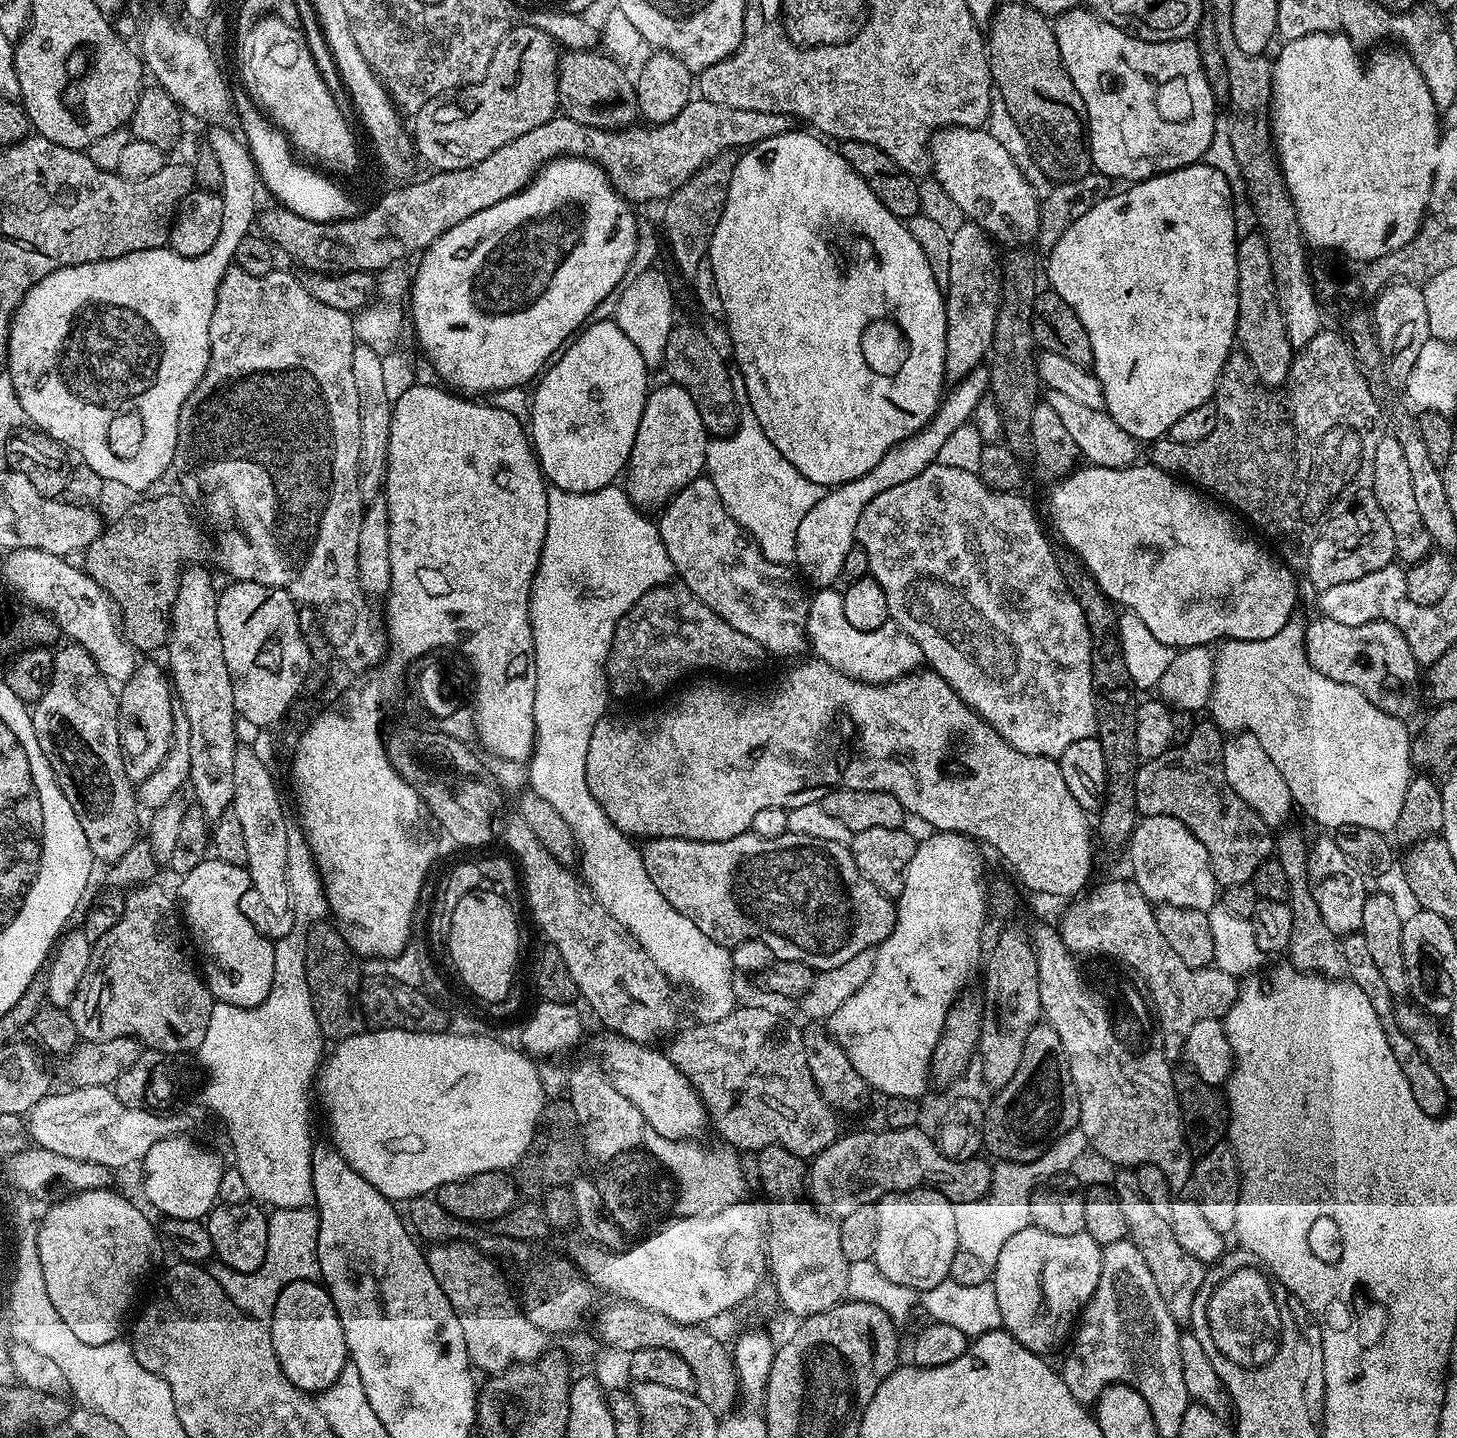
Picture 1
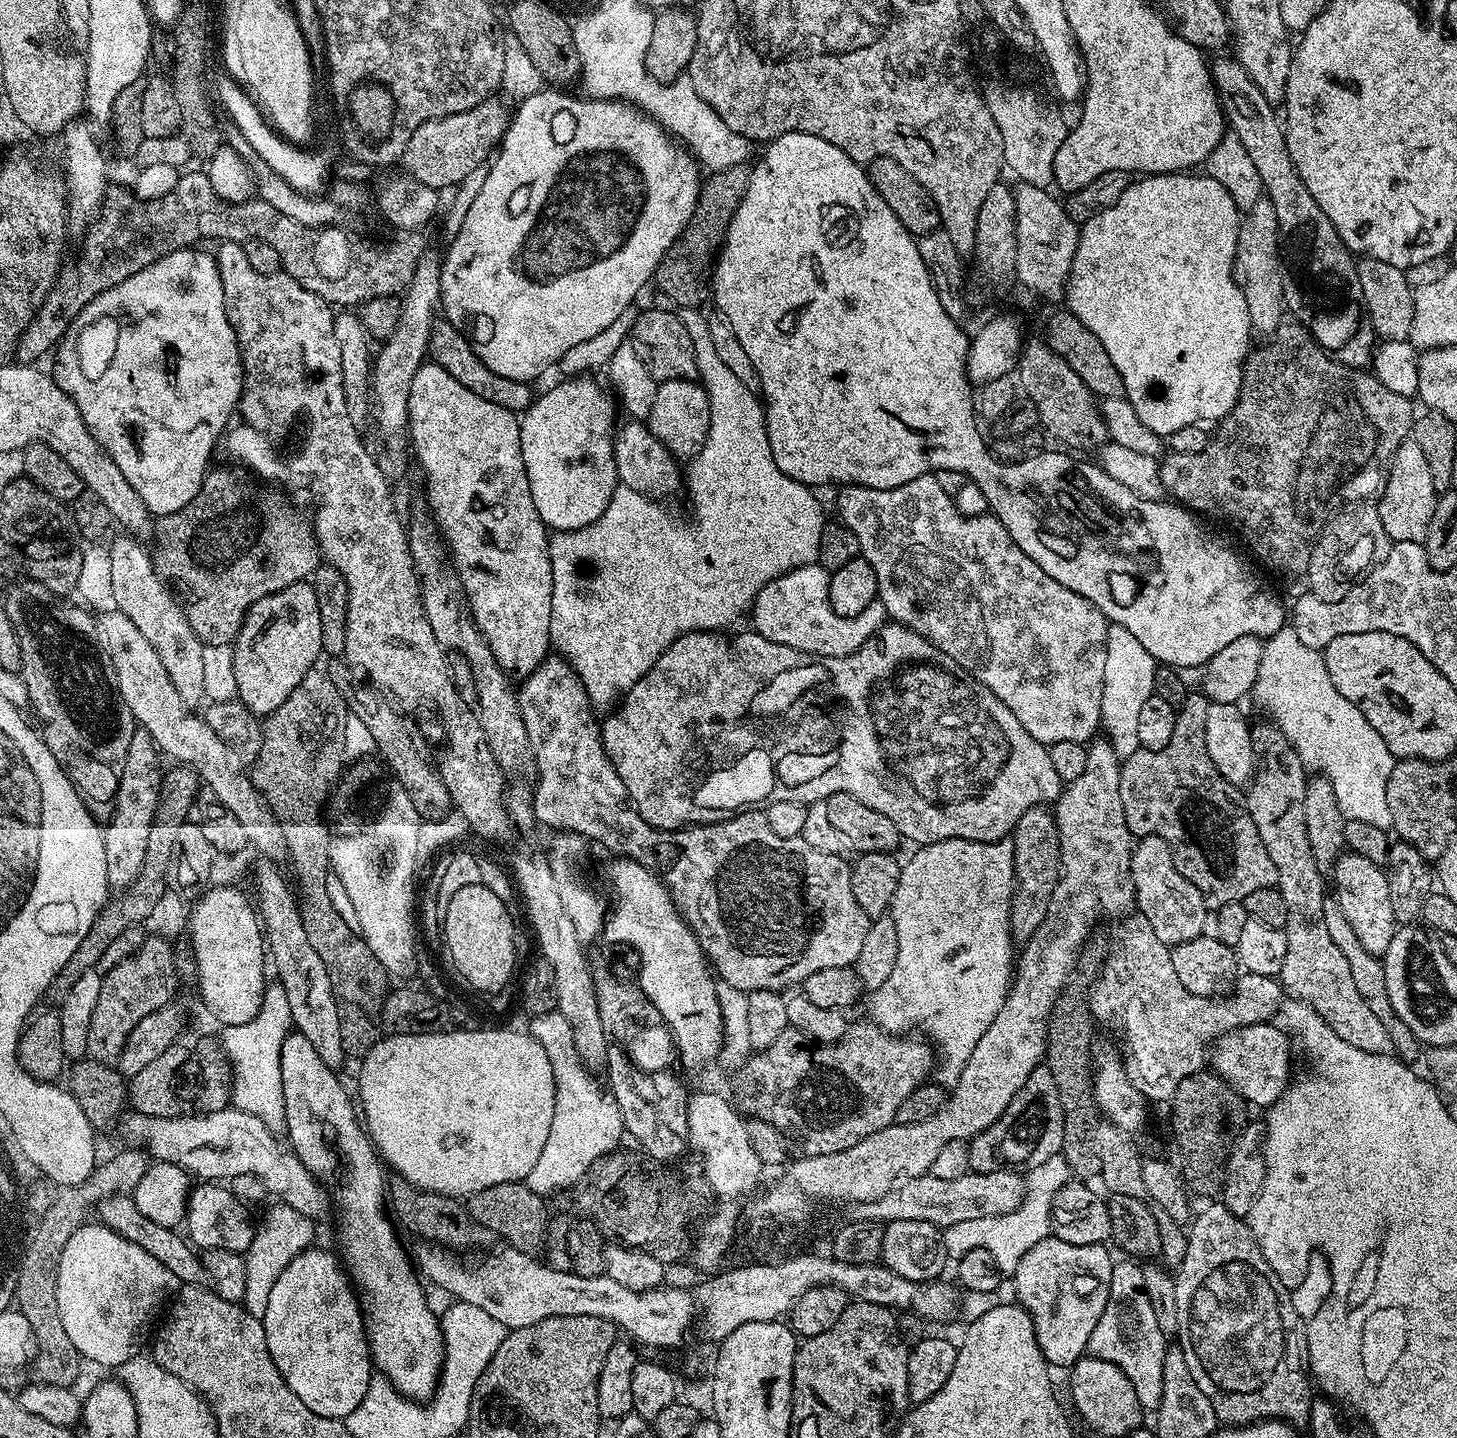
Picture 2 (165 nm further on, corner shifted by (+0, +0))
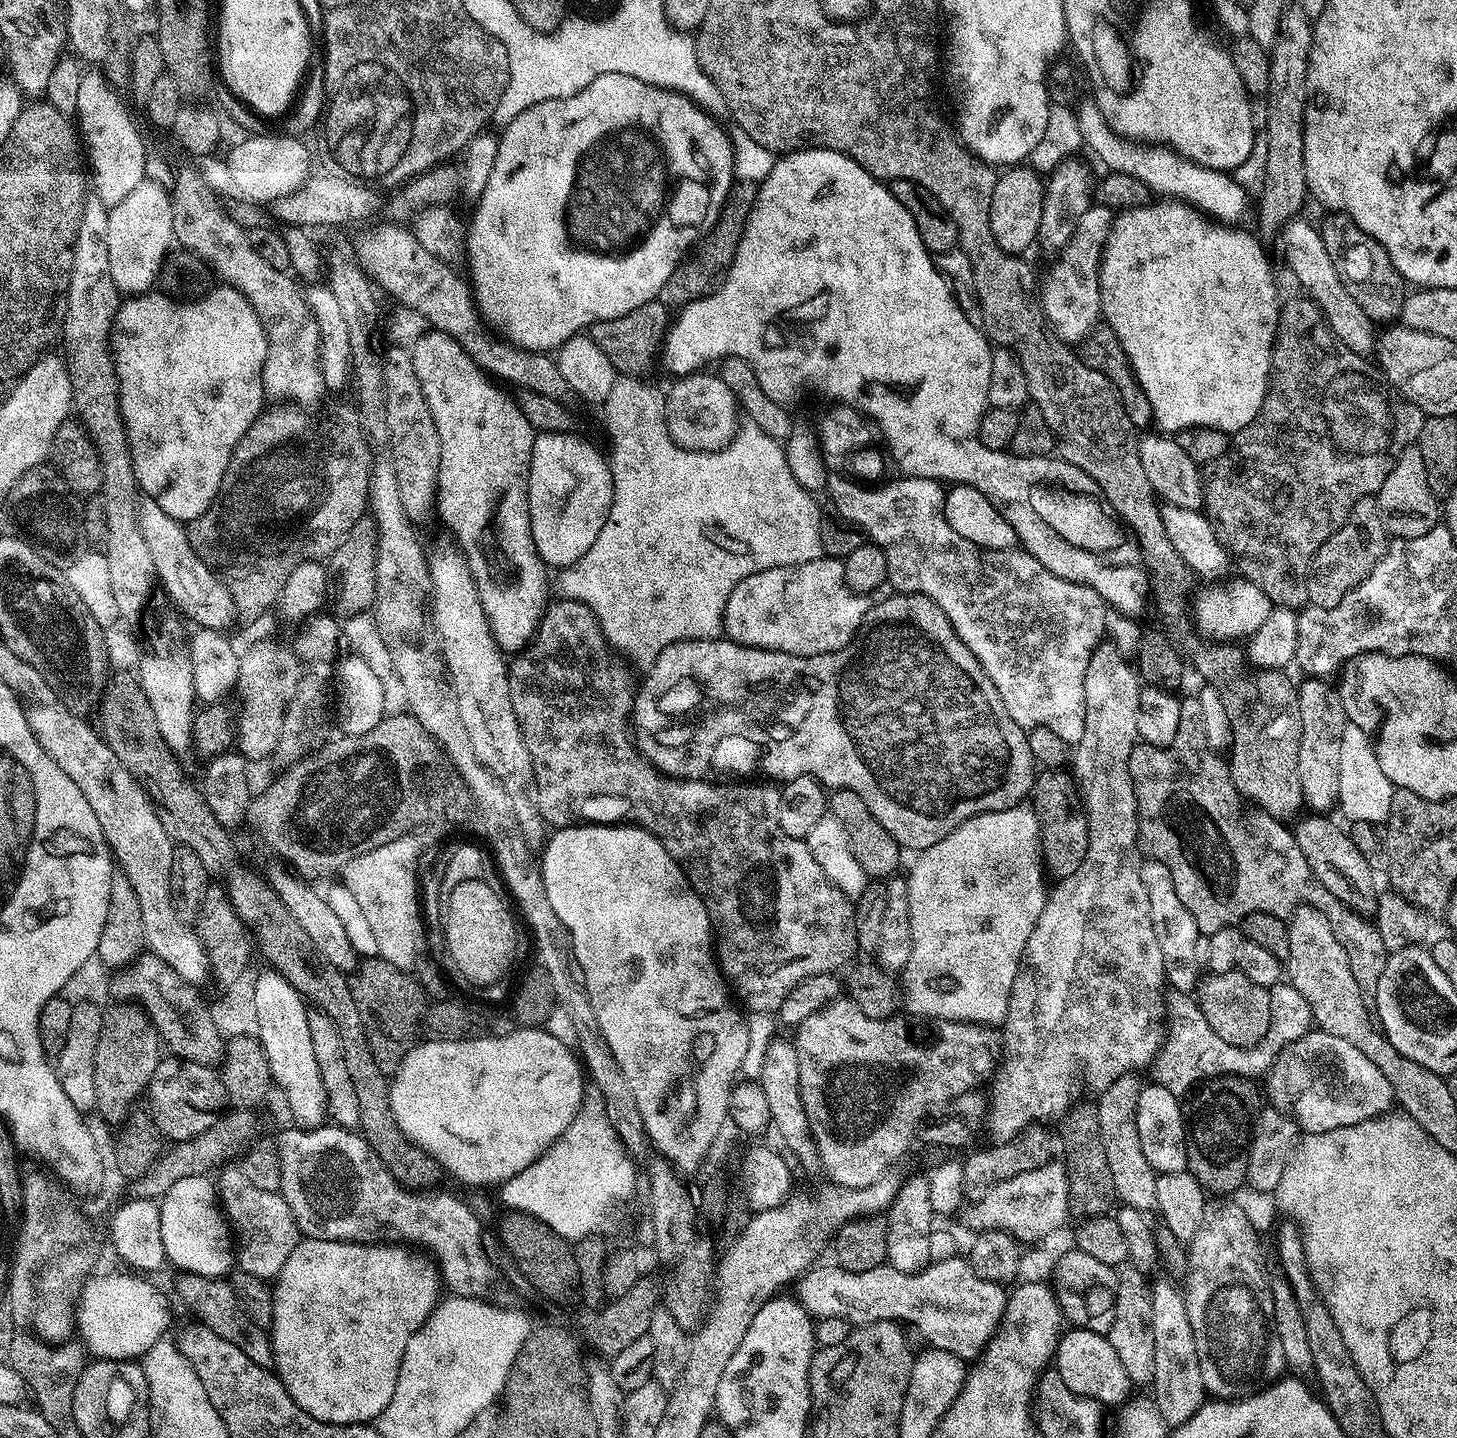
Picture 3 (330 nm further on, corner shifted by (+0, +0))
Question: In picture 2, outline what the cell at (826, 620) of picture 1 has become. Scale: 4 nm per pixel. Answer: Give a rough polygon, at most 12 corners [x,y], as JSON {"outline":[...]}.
{"outline":[[819,563],[774,578],[750,605],[755,635],[847,658],[885,627],[878,598],[834,614]]}

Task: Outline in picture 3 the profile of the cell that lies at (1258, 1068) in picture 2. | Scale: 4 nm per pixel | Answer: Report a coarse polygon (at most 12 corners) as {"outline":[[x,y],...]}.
{"outline":[[1319,1030],[1283,1048],[1266,1100],[1322,1134],[1387,1113],[1382,1070]]}

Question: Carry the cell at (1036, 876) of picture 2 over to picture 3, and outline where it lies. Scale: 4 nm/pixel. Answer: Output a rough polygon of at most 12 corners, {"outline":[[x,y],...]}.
{"outline":[[1041,771],[1030,806],[1043,871],[1082,866],[1088,823],[1073,773]]}

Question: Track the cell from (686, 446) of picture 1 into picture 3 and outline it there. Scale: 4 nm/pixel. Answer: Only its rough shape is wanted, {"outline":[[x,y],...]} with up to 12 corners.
{"outline":[[719,374],[681,376],[666,392],[680,448],[717,452],[738,403]]}

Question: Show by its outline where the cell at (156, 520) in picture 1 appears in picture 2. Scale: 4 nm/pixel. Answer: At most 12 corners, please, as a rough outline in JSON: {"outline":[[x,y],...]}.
{"outline":[[209,467],[154,528],[204,645],[322,564],[275,487]]}

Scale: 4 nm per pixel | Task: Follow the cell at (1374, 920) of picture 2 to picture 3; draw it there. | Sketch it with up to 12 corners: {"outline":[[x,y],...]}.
{"outline":[[1328,814],[1294,824],[1313,877],[1354,912],[1375,913],[1377,877]]}

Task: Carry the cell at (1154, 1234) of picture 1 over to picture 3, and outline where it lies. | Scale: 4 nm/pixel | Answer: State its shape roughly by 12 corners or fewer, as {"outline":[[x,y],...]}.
{"outline":[[1139,1075],[1114,1078],[1095,1101],[1114,1190],[1144,1202],[1157,1177],[1142,1154]]}

